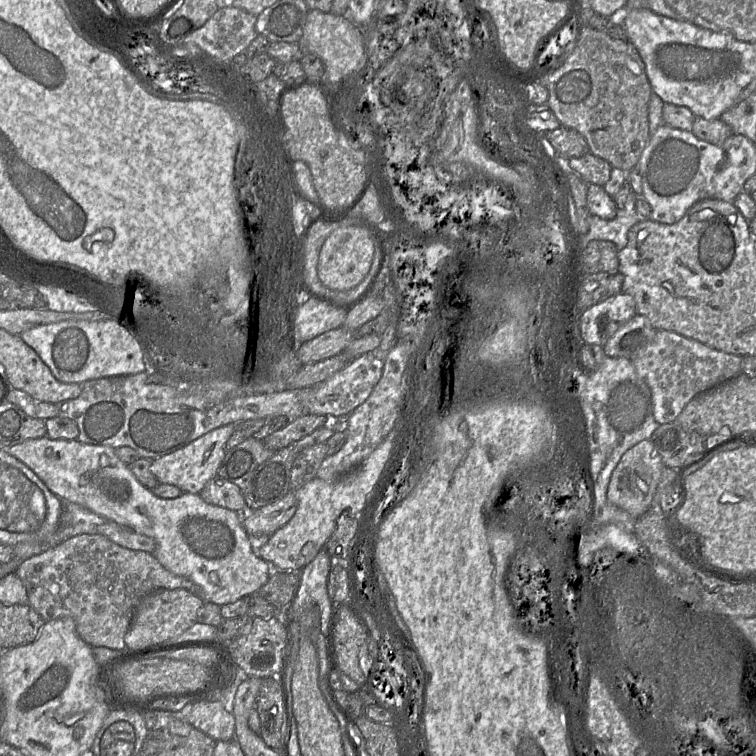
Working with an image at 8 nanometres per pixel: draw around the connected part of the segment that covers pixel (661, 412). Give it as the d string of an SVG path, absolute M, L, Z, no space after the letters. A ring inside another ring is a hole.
M661 329L646 345L640 347L632 362L638 374L643 377L652 394L653 415L659 424L676 420L686 404L698 394L724 383L742 372L742 357L711 348L697 340L687 338L676 332Z

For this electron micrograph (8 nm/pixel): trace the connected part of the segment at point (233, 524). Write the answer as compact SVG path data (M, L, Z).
M42 437L9 447L6 452L28 466L63 502L78 504L89 511L130 527L155 541L154 556L173 574L190 579L206 602L222 606L247 594L253 594L273 574L272 565L258 556L244 529L240 513L205 502L199 493L182 492L176 498L160 498L135 477L129 465L122 462L110 446L86 444L75 440Z

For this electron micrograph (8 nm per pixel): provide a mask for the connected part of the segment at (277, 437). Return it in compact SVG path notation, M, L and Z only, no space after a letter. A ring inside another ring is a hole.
M302 415L262 441L268 449L277 451L311 434L317 428L323 426L326 420L327 416L325 415Z

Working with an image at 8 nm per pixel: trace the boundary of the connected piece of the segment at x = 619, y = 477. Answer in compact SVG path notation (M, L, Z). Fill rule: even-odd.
M646 439L638 442L622 455L613 470L607 489L608 500L633 518L640 517L652 503L664 468L652 441Z

